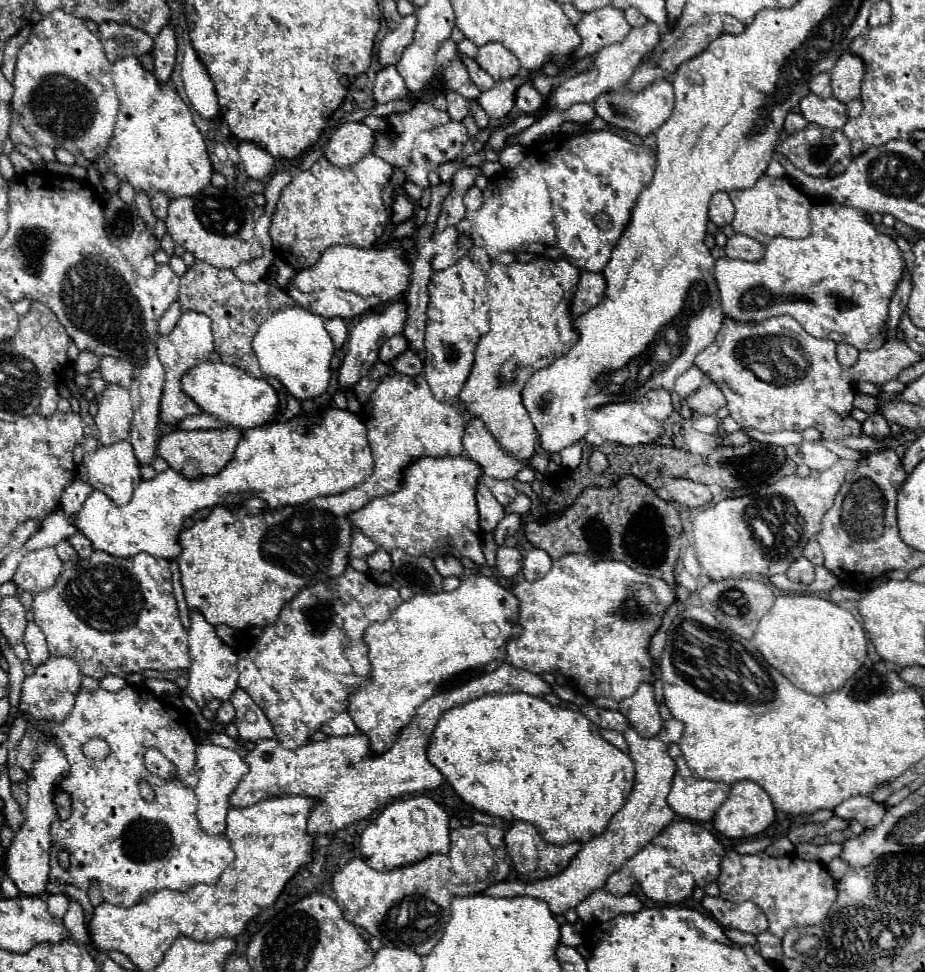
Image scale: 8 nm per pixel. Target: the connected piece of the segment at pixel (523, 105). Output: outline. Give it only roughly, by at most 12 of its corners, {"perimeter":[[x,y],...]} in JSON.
{"perimeter":[[528,82],[516,92],[516,108],[536,114],[546,98]]}

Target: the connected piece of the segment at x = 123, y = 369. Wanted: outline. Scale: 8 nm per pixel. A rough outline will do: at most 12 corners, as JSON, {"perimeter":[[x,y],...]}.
{"perimeter":[[102,358],[100,376],[128,388],[134,368],[128,360]]}

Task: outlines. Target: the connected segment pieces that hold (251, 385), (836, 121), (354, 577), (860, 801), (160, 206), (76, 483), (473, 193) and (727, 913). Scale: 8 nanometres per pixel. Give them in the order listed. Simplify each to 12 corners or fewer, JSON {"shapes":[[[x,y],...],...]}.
{"shapes":[[[224,362],[180,378],[200,410],[242,430],[270,422],[266,380]],[[808,94],[800,112],[808,122],[840,130],[848,120],[842,102]],[[346,566],[238,654],[284,748],[368,678],[398,590]],[[852,796],[836,816],[864,828],[880,824],[886,806],[870,796]],[[162,192],[152,196],[152,210],[158,218],[166,220],[168,196]],[[80,478],[64,488],[60,508],[70,516],[92,494],[92,486]],[[476,186],[466,192],[464,204],[474,214],[484,204],[482,190]],[[704,896],[702,906],[724,928],[754,936],[768,918],[754,902]]]}

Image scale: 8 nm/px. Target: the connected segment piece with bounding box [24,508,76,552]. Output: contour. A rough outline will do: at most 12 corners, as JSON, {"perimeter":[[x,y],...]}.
{"perimeter":[[58,508],[42,520],[42,528],[24,544],[24,552],[56,546],[72,536]]}

